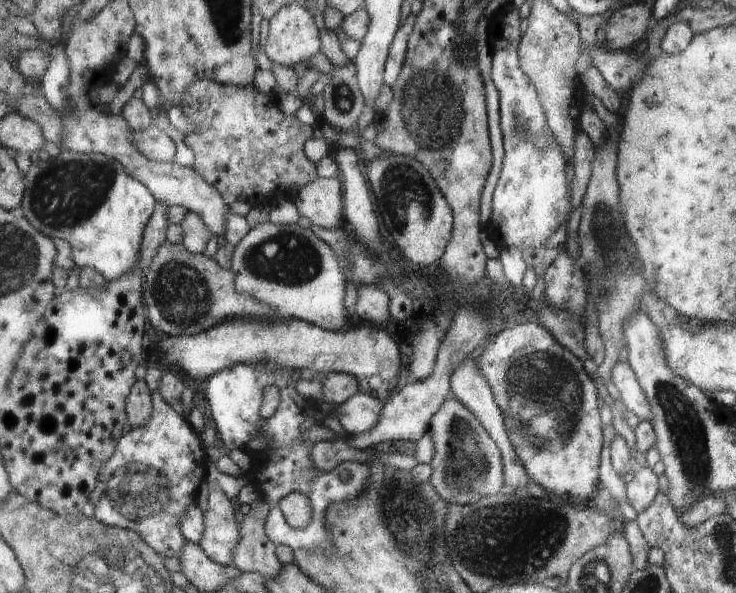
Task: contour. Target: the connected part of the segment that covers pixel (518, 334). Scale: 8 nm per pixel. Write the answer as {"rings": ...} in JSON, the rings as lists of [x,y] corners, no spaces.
{"rings":[[[525,322],[491,337],[480,358],[476,360],[478,370],[482,370],[481,373],[492,388],[495,401],[502,411],[507,433],[532,482],[538,483],[549,494],[548,498],[556,495],[570,504],[572,501],[596,497],[602,430],[594,382],[588,378],[576,355],[563,347],[540,322]]]}

